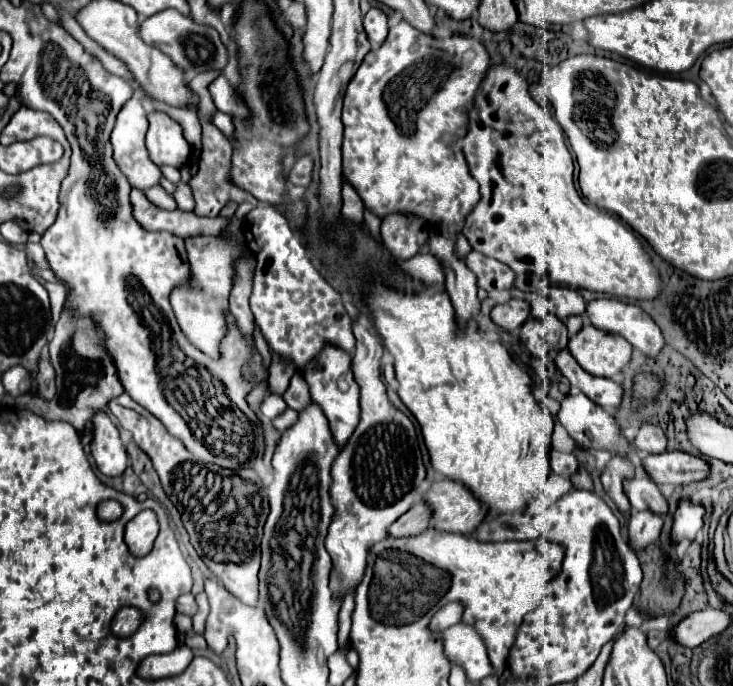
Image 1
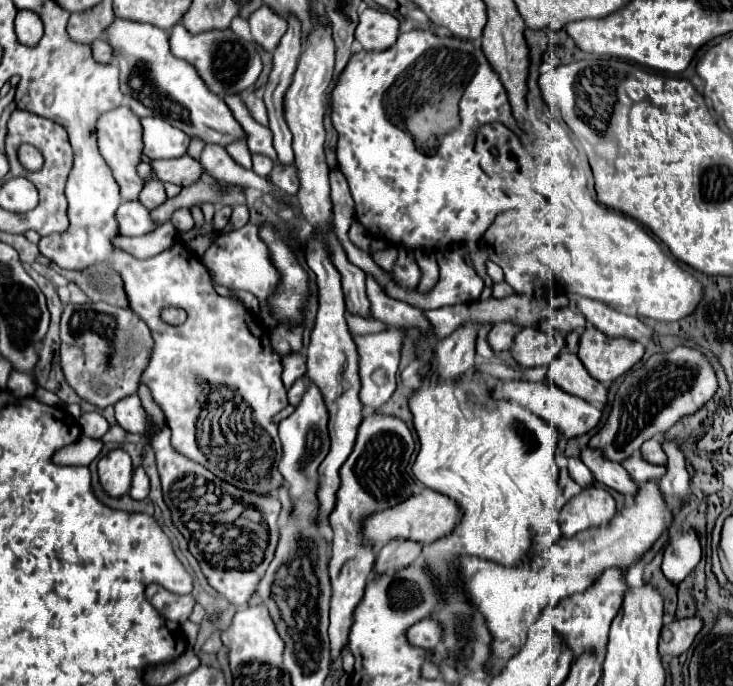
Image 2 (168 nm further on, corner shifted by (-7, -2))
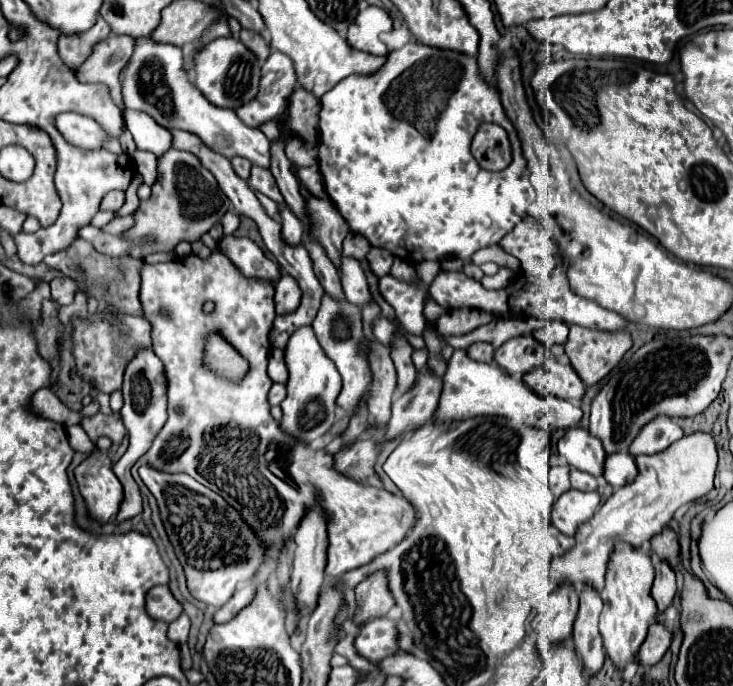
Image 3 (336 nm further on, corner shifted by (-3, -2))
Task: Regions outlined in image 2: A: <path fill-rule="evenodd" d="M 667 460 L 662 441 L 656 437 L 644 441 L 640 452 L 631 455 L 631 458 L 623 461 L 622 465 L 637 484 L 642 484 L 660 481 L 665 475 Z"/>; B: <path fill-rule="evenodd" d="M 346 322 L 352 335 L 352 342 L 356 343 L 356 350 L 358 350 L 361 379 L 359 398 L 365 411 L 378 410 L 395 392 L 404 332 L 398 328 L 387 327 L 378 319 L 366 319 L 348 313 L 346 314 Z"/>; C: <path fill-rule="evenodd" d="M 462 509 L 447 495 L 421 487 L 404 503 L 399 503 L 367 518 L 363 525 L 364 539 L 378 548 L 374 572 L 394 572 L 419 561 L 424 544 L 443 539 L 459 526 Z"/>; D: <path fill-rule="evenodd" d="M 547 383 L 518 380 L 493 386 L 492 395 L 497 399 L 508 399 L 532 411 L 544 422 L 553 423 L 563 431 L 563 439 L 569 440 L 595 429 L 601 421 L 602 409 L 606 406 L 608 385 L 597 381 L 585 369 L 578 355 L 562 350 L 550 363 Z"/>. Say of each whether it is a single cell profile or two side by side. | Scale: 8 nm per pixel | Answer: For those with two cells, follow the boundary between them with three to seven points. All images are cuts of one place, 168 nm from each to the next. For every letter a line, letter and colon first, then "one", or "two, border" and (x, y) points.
A: two, border (640, 452), (648, 461), (652, 461), (655, 464), (665, 464)
B: two, border (387, 328), (368, 334), (352, 336)
C: two, border (423, 544), (410, 538), (393, 538), (378, 548)
D: two, border (548, 382), (575, 394), (602, 408)

